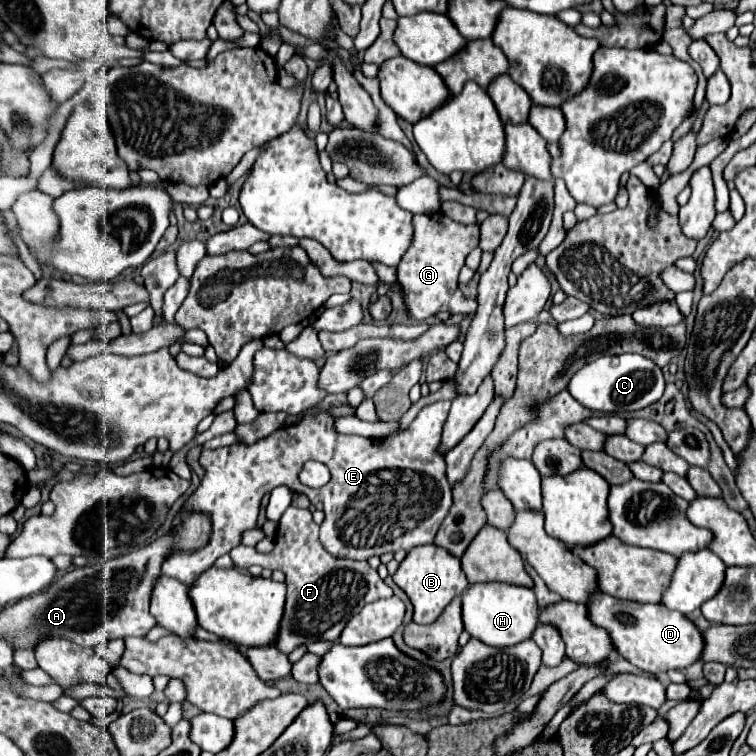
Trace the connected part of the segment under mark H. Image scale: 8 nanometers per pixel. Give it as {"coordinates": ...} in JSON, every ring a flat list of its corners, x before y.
{"coordinates":[[485,582,471,584,461,596,461,616,465,630,479,638,481,642,497,648,513,646,519,640,531,638,537,628,537,600,531,588,505,584,505,582]]}

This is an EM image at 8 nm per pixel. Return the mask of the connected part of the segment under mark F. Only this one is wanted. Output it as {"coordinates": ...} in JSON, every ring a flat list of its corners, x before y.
{"coordinates":[[293,506,285,510,275,534,275,548,271,552,261,554,255,548,239,544,231,550,231,560,237,568,259,564,261,568,281,570,285,574,285,614,279,624,277,640,273,642,273,646,283,654,291,654,295,648,317,640,335,642,351,616,355,616,365,604,393,596,393,590,367,562,335,558,323,548,319,542,319,526,313,522,311,510]]}

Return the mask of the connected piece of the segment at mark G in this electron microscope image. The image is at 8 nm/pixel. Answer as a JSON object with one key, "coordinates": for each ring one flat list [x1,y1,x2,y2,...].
{"coordinates":[[441,212,417,214,413,216,413,226,413,244,397,268,407,316,417,322,423,322,443,310,449,310,451,314,473,316,477,310,477,300,463,296,458,286,458,275,465,265,467,254,479,246,479,226,455,222]]}

